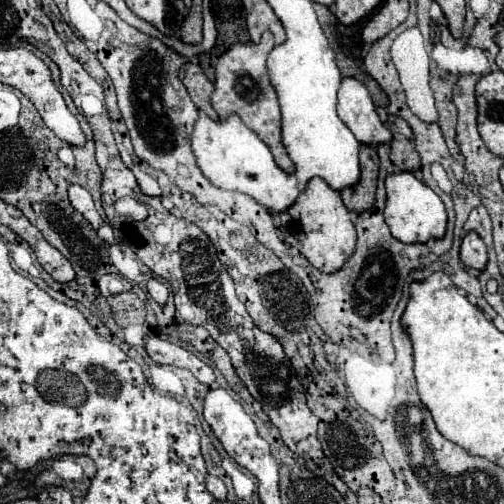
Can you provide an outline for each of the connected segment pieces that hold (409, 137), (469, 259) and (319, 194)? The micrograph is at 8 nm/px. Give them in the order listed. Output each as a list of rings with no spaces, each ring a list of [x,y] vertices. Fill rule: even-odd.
[[[391,115],[387,119],[387,127],[393,133],[393,139],[391,139],[391,161],[393,161],[393,165],[399,171],[419,171],[421,161],[419,161],[419,155],[415,151],[413,131],[407,125],[407,121]]]
[[[469,231],[461,243],[461,263],[475,271],[483,271],[487,265],[487,247],[475,231]]]
[[[315,177],[307,183],[307,189],[299,195],[299,201],[291,209],[279,213],[281,233],[287,237],[287,243],[297,247],[303,257],[311,261],[321,273],[335,273],[351,259],[357,243],[355,227],[351,223],[349,211],[345,209],[341,195],[333,191],[323,179]]]

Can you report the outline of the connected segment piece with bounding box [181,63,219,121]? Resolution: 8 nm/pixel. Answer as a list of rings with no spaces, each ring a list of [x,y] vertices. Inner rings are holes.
[[[185,63],[185,67],[181,69],[181,81],[189,91],[191,101],[197,105],[199,111],[203,111],[205,115],[209,115],[213,121],[217,121],[217,113],[211,107],[211,93],[213,93],[213,85],[211,81],[205,77],[205,73],[201,71],[201,67],[197,63]]]

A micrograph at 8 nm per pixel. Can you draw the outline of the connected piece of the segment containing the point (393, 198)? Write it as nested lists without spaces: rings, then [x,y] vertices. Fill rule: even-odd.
[[[397,173],[389,175],[385,179],[386,205],[384,219],[391,235],[401,243],[427,243],[431,239],[443,239],[445,237],[445,225],[447,225],[447,213],[443,207],[443,201],[435,195],[433,189],[429,189],[425,183],[421,183],[413,173]]]

